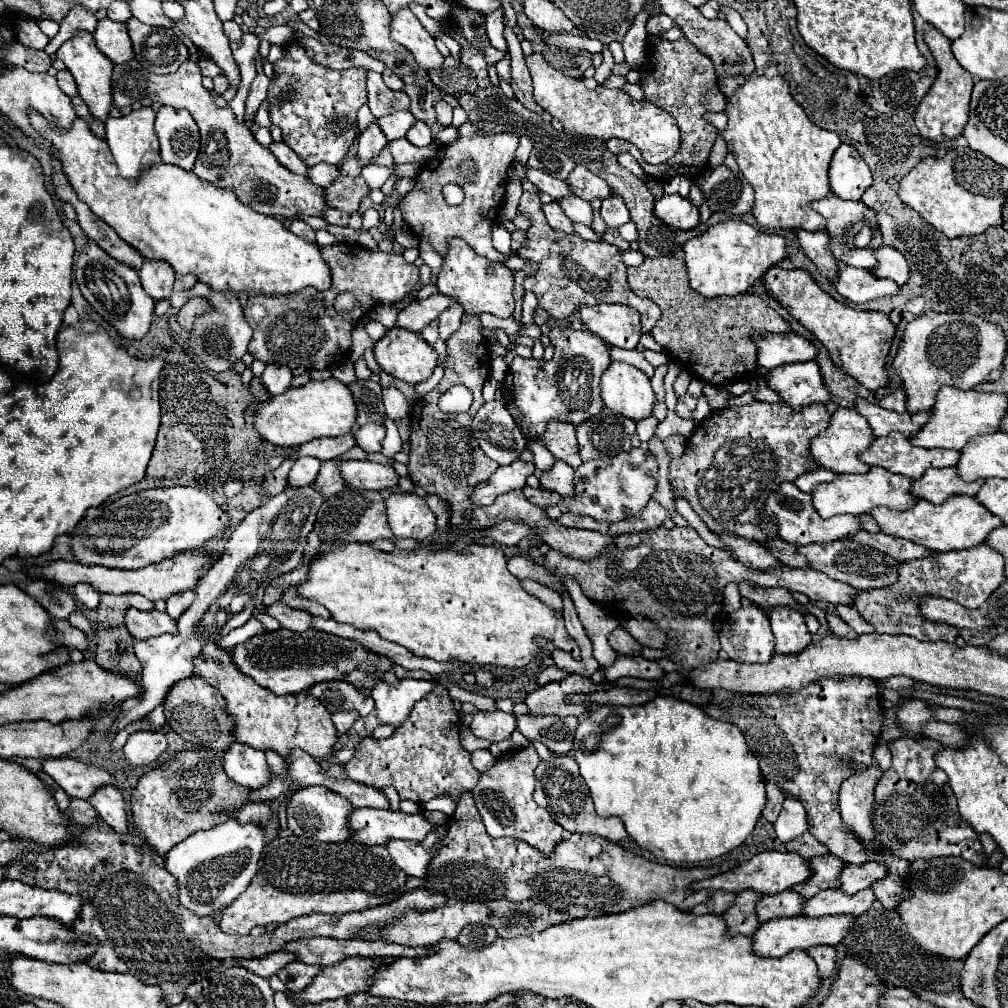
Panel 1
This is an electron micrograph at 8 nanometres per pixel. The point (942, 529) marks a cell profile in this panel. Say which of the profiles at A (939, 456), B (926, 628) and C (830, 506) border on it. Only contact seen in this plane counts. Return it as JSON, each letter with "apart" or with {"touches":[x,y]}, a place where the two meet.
{"A":"apart","B":{"touches":[959,549]},"C":{"touches":[892,509]}}

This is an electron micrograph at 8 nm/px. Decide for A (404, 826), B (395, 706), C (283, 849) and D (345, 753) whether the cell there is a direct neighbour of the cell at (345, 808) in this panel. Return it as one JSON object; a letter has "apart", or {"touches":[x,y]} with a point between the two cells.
{"A":{"touches":[349,825]},"B":"apart","C":{"touches":[319,840]},"D":"apart"}

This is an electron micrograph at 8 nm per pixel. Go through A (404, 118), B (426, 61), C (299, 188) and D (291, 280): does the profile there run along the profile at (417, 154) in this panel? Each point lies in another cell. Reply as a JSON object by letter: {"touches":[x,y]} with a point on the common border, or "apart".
{"A":{"touches":[397,139]},"B":"apart","C":"apart","D":"apart"}

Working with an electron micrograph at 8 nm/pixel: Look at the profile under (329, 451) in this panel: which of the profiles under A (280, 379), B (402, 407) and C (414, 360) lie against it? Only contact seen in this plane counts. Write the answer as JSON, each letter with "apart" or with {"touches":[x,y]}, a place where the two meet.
{"A":"apart","B":"apart","C":"apart"}

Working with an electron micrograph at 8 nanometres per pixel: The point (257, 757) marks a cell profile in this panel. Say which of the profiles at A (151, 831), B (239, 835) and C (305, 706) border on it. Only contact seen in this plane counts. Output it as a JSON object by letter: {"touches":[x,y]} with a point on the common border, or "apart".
{"A":{"touches":[230,777]},"B":"apart","C":{"touches":[248,746]}}

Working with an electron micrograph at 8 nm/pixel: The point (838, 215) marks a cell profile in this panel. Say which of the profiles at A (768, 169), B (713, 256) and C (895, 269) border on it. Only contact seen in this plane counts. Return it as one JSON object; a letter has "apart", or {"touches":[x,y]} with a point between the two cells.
{"A":{"touches":[817,211]},"B":"apart","C":{"touches":[875,256]}}

